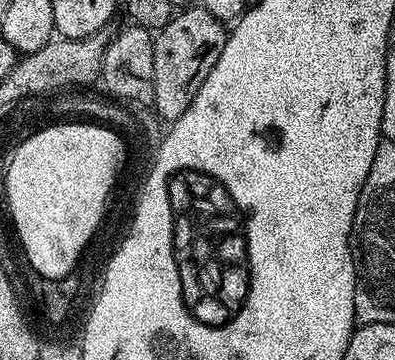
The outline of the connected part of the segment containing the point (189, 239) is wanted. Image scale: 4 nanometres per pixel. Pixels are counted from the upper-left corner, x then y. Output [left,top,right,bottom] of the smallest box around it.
[167,166,255,330]

